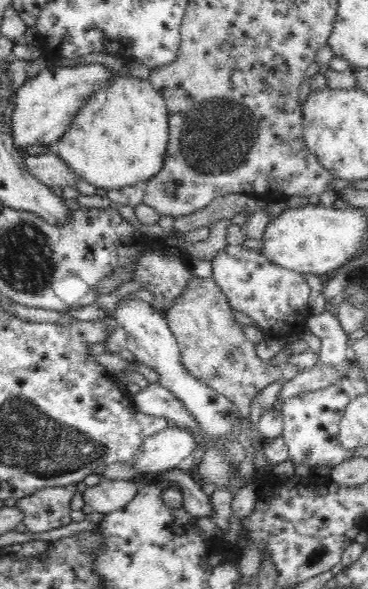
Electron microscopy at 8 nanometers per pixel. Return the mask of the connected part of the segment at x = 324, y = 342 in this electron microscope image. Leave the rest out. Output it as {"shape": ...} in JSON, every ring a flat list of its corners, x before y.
{"shape":[[338,299,326,300,323,313,311,314,305,317,308,329,321,339,321,348,318,352,318,361,330,366,340,366,350,355,347,346,347,334,341,327,338,309]]}

